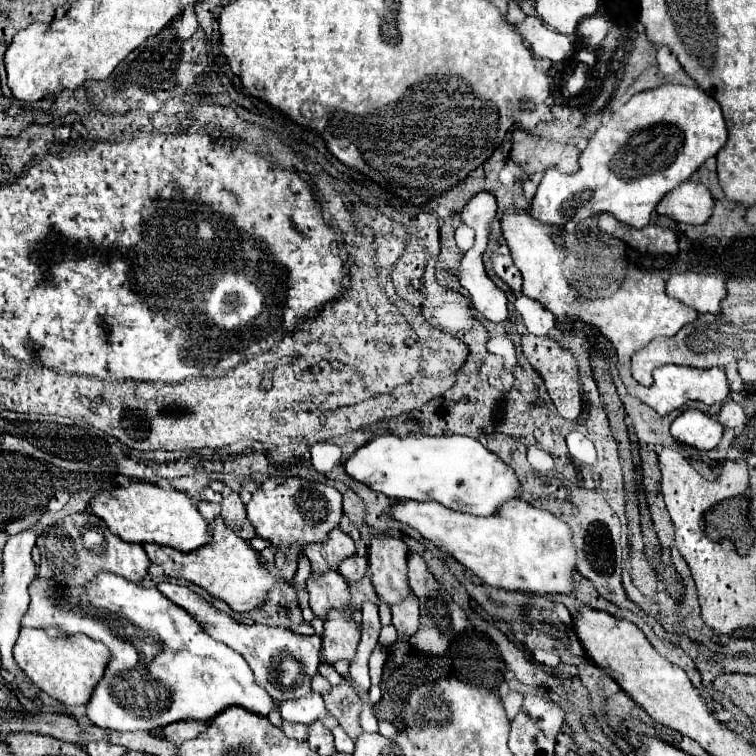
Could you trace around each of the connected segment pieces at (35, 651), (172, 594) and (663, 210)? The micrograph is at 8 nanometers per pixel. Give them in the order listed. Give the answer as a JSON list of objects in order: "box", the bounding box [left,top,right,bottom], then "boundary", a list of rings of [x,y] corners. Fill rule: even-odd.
[{"box":[13,628,111,706],"boundary":[[[21,628],[21,634],[13,648],[13,658],[25,672],[25,676],[45,694],[59,700],[65,706],[85,706],[105,674],[111,654],[105,644],[91,640],[85,634],[67,638],[49,638],[39,628]]]},{"box":[157,582,321,702],"boundary":[[[161,582],[157,584],[157,590],[163,592],[173,604],[177,604],[179,608],[183,608],[185,612],[189,612],[195,622],[199,622],[199,626],[203,626],[203,630],[231,646],[233,650],[237,650],[245,660],[247,664],[251,666],[253,670],[253,676],[255,676],[255,682],[265,688],[269,692],[269,696],[277,702],[283,702],[287,698],[297,698],[297,696],[305,696],[309,690],[311,690],[311,678],[317,674],[319,670],[319,648],[321,648],[321,640],[317,636],[297,636],[295,632],[291,632],[289,628],[275,628],[275,626],[265,626],[265,624],[253,624],[253,626],[245,626],[245,624],[239,624],[235,622],[231,616],[219,612],[215,606],[209,606],[205,600],[201,600],[195,592],[191,592],[187,586],[181,586],[181,584],[173,584],[173,582]],[[277,654],[291,654],[293,658],[297,658],[301,664],[303,664],[303,678],[305,682],[299,686],[299,688],[283,688],[283,686],[277,686],[277,684],[269,684],[269,676],[273,674],[273,666],[275,666],[275,656]]]},{"box":[657,180,713,226],"boundary":[[[687,180],[659,202],[657,212],[673,218],[675,222],[701,226],[713,212],[713,196],[701,182]]]}]

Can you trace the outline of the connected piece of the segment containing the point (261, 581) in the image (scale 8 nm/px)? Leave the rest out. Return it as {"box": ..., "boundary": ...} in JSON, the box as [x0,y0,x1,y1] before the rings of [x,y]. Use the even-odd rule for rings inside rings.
{"box":[143,516,277,612],"boundary":[[[219,516],[209,524],[209,530],[211,530],[211,542],[187,554],[159,544],[143,544],[143,550],[153,564],[163,568],[167,576],[183,578],[201,586],[211,596],[227,602],[235,612],[249,612],[261,606],[267,598],[267,592],[277,584],[275,574],[261,566],[257,552],[243,538],[235,536],[235,532],[229,530]]]}

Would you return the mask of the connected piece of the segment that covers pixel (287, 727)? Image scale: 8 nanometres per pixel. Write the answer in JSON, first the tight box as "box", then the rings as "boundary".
{"box":[283,722,309,740],"boundary":[[[291,722],[283,724],[283,732],[285,732],[285,736],[295,738],[295,740],[307,740],[307,734],[309,734],[305,724],[291,724]]]}

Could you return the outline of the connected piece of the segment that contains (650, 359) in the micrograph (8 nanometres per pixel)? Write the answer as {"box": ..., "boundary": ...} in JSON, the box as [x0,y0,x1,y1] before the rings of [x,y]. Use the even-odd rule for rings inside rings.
{"box":[631,338,675,386],"boundary":[[[675,338],[651,340],[645,348],[635,352],[631,358],[631,372],[639,384],[651,386],[651,372],[665,364],[675,364]]]}

